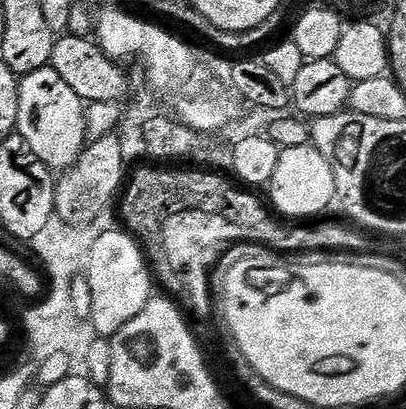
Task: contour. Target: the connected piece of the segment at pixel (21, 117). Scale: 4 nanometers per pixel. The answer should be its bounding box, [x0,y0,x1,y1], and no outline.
[16,65,89,172]

